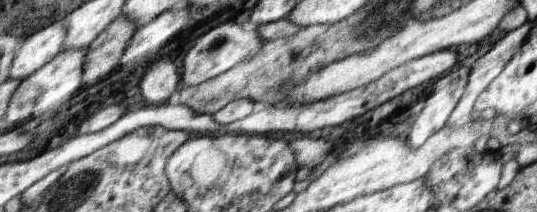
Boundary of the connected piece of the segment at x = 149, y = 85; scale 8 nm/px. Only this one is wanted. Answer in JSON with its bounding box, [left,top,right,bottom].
[140,60,182,105]

